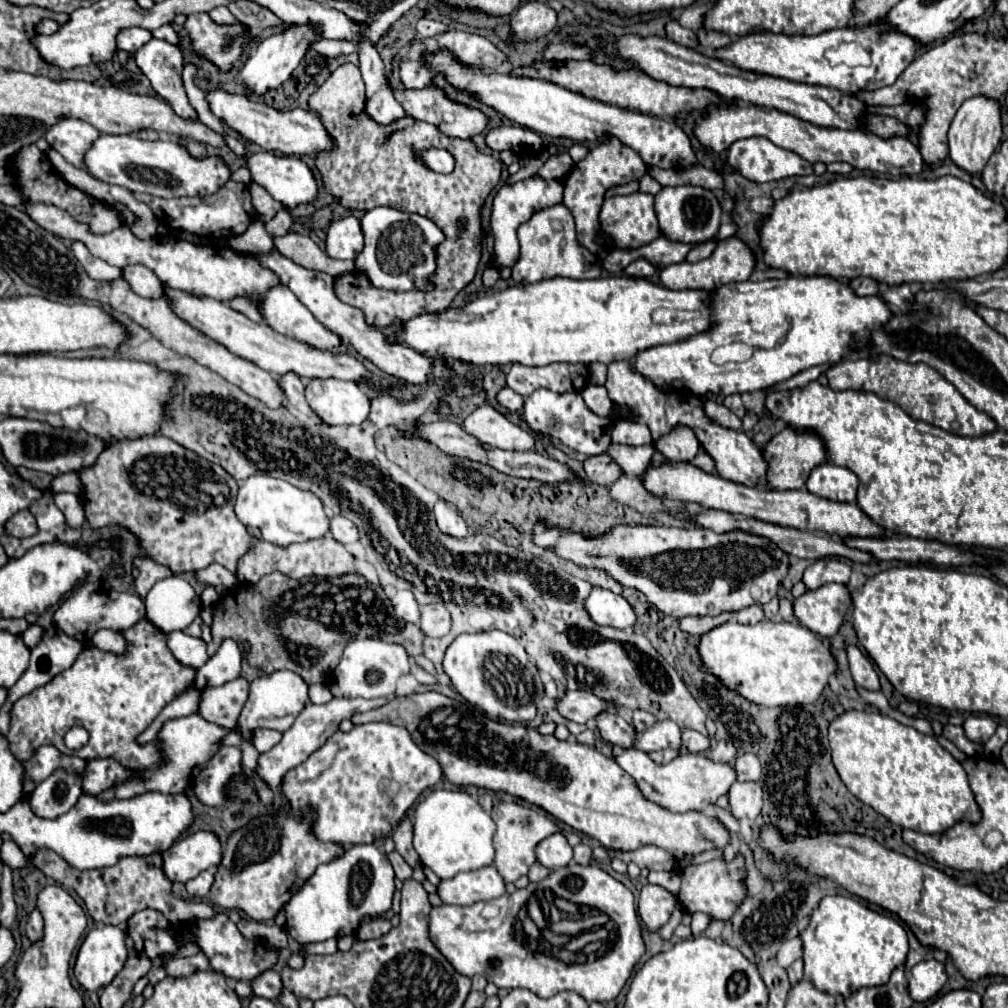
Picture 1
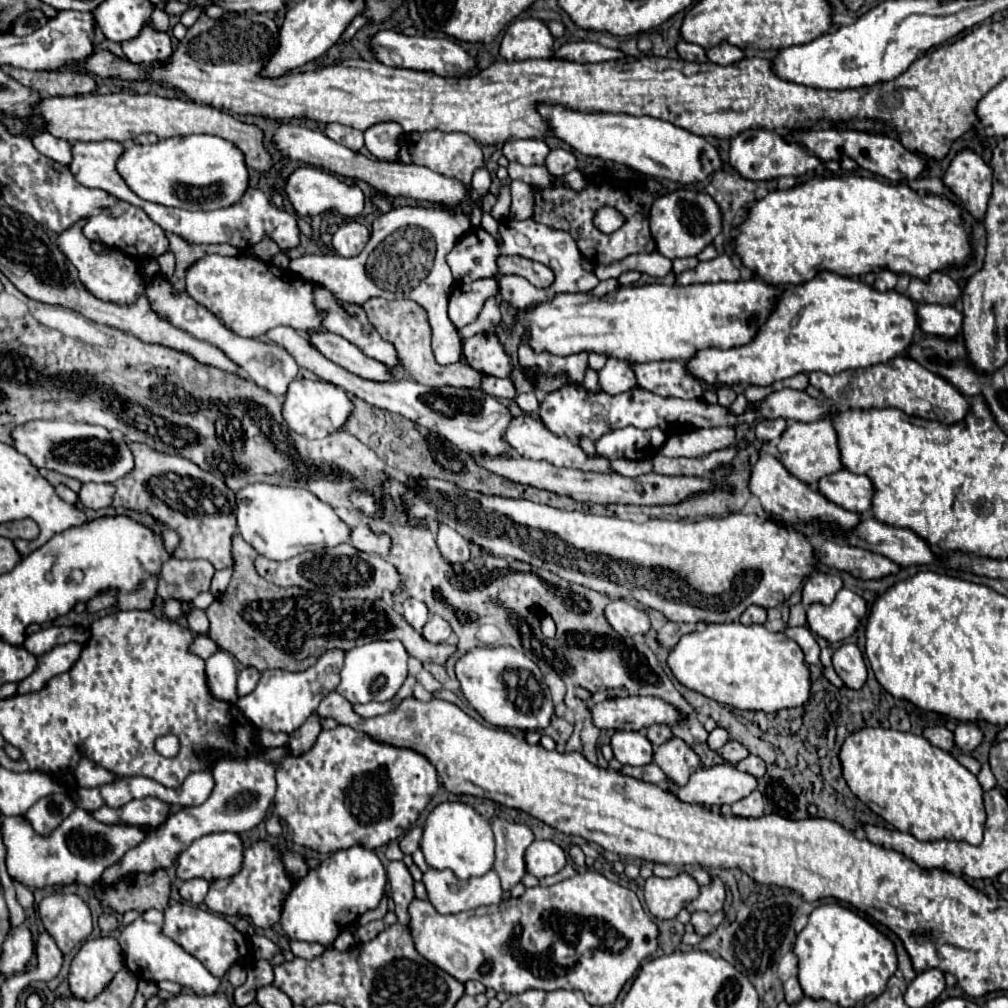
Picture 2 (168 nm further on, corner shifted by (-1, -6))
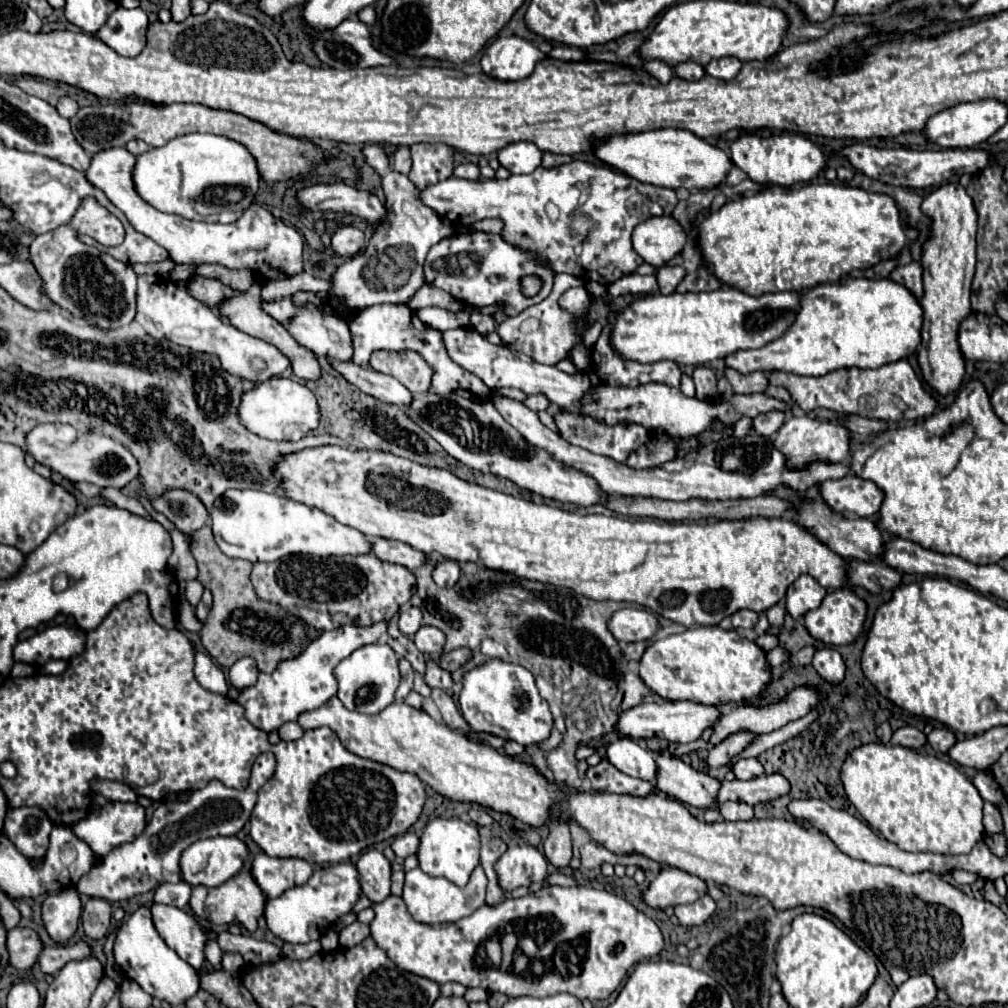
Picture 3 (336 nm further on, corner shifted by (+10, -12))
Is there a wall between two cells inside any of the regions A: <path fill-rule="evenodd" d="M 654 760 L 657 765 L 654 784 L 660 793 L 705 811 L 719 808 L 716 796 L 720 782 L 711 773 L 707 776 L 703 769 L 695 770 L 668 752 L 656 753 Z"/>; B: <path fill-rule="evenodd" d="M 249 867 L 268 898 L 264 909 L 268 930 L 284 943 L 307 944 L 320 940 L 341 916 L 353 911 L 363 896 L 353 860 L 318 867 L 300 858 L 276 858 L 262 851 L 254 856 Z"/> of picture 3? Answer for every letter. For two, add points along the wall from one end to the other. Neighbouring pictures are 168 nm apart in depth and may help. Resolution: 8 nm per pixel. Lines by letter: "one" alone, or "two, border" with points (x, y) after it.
A: one
B: two, border (315, 866), (303, 883), (289, 887), (275, 897), (268, 899)

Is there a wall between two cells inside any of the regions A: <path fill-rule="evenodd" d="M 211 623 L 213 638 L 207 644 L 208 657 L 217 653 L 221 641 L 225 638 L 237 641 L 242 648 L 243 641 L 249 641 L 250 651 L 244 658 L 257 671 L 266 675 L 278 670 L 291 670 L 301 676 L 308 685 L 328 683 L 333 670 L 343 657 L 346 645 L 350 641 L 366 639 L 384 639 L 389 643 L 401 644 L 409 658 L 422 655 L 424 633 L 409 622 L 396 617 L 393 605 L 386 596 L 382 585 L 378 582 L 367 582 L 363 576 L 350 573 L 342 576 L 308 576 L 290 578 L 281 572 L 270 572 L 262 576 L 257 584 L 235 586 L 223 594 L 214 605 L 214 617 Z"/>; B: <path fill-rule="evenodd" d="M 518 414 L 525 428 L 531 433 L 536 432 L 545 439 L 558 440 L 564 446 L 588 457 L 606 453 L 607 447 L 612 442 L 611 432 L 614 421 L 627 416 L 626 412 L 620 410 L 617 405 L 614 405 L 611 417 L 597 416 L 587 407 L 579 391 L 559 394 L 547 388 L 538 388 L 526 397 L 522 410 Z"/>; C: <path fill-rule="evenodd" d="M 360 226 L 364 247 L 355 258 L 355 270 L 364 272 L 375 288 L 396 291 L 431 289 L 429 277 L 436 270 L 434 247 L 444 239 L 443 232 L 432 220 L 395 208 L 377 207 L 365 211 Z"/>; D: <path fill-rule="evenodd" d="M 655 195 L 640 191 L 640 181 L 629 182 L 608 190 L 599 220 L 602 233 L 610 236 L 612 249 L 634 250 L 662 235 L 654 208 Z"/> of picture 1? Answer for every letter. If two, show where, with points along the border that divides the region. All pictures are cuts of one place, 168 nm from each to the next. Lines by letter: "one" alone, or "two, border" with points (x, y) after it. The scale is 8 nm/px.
A: one
B: one
C: one
D: two, border (639, 191), (628, 194), (611, 194), (606, 197)

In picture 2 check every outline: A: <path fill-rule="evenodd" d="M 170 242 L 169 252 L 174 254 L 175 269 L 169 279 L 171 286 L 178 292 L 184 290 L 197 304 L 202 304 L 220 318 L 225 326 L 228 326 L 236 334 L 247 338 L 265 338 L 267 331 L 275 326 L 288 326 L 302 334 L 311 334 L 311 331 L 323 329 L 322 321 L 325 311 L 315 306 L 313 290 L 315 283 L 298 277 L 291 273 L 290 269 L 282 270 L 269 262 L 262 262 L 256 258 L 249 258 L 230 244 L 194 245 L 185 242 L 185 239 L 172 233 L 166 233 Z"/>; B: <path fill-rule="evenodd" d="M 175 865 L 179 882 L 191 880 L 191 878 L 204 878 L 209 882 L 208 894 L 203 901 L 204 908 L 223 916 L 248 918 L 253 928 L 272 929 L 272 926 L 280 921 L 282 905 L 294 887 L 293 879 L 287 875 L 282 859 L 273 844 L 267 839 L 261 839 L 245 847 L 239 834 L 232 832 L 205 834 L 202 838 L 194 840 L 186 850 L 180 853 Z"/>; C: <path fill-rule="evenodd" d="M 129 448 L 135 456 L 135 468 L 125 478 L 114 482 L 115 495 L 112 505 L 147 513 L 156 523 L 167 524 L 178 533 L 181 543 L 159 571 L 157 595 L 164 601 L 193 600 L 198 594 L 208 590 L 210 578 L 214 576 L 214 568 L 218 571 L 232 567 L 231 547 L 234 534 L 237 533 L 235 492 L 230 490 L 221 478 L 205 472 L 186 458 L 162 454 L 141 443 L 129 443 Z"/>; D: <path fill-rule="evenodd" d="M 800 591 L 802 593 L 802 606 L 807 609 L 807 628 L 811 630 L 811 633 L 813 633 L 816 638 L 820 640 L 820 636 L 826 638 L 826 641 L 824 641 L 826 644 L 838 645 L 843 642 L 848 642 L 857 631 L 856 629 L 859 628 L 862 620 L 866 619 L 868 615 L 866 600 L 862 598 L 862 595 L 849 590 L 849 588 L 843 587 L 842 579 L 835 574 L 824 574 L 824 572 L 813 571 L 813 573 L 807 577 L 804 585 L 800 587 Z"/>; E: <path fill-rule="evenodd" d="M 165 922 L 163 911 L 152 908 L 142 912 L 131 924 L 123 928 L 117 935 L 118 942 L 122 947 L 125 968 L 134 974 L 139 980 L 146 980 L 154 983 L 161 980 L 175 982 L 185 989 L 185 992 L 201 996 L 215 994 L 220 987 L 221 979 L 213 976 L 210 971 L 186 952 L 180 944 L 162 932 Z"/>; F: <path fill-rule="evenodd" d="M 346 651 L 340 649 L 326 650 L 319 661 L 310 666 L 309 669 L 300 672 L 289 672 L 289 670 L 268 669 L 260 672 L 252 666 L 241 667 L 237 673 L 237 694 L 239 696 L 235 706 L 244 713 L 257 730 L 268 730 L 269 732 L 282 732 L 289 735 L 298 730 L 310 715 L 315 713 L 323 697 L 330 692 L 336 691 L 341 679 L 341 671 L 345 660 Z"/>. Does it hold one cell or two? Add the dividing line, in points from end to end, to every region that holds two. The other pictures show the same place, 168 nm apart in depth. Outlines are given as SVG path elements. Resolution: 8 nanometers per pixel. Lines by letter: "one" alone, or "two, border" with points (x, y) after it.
A: two, border (241, 253), (232, 256), (211, 253), (199, 258), (186, 271), (184, 289)
B: two, border (245, 847), (242, 854), (241, 867), (238, 871), (230, 877), (213, 879), (209, 883)
C: two, border (172, 556), (206, 559), (214, 567)
D: two, border (842, 586), (835, 593), (834, 599), (829, 604), (812, 603), (807, 609)
E: one
F: two, border (261, 672), (253, 690), (239, 697)

